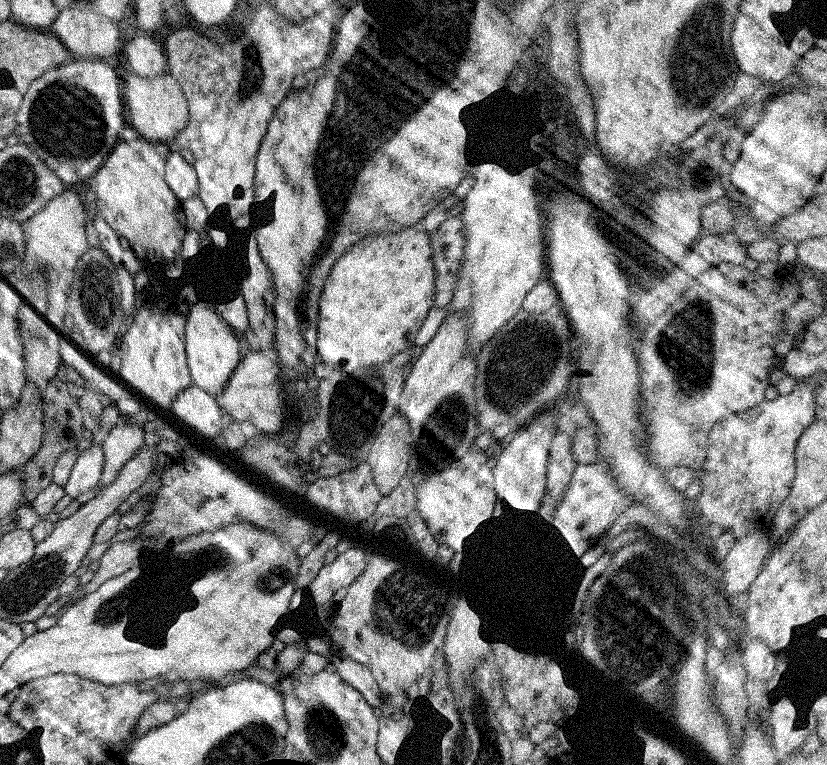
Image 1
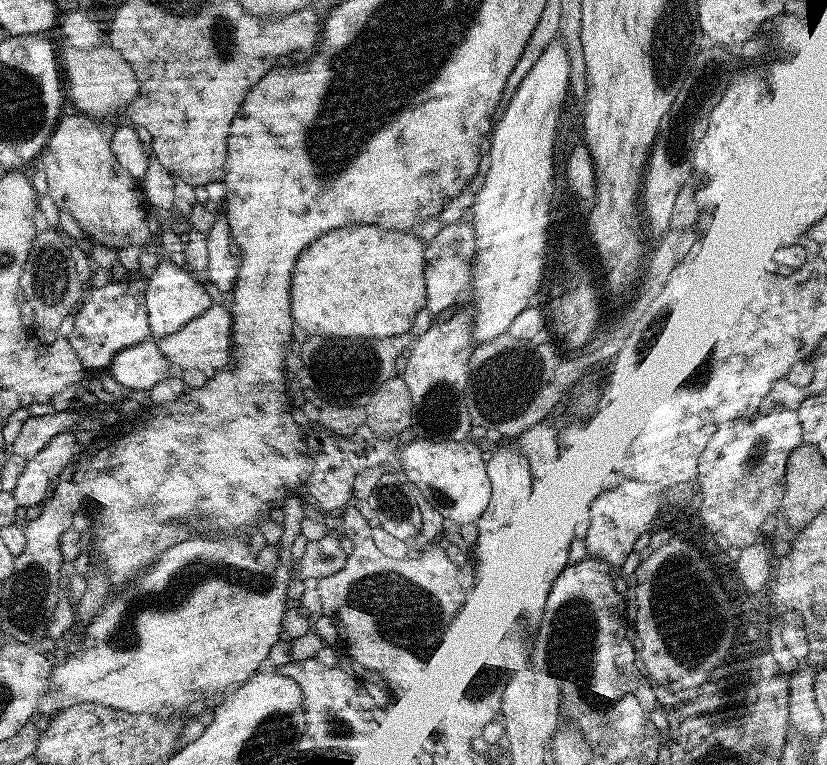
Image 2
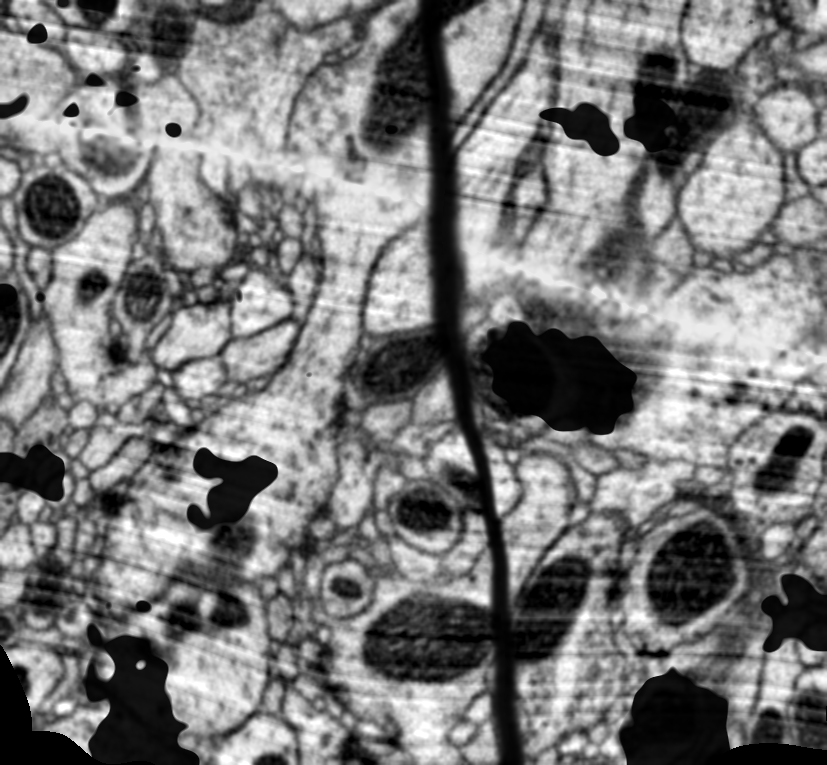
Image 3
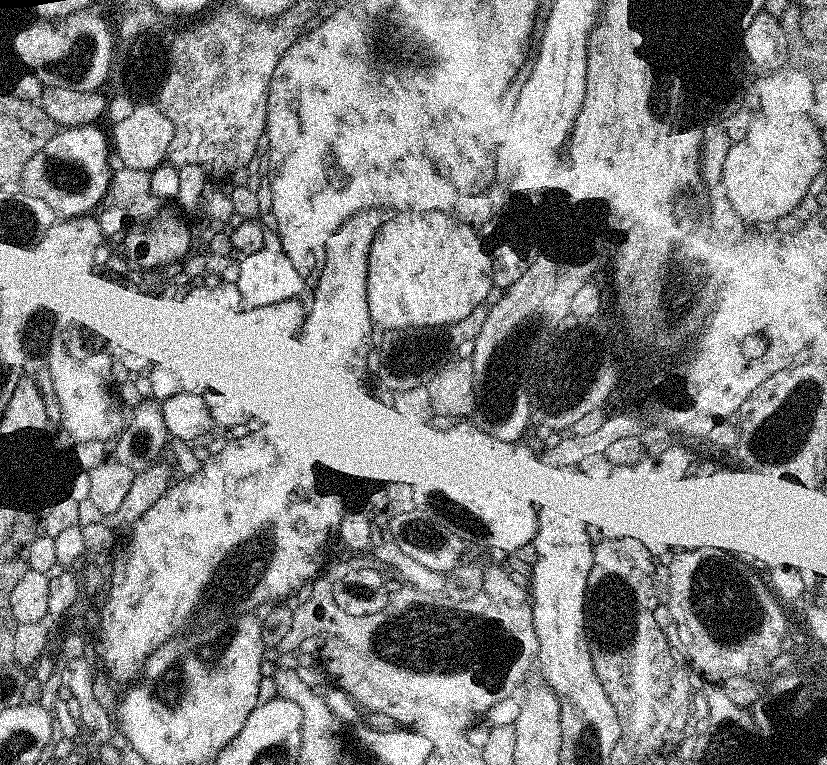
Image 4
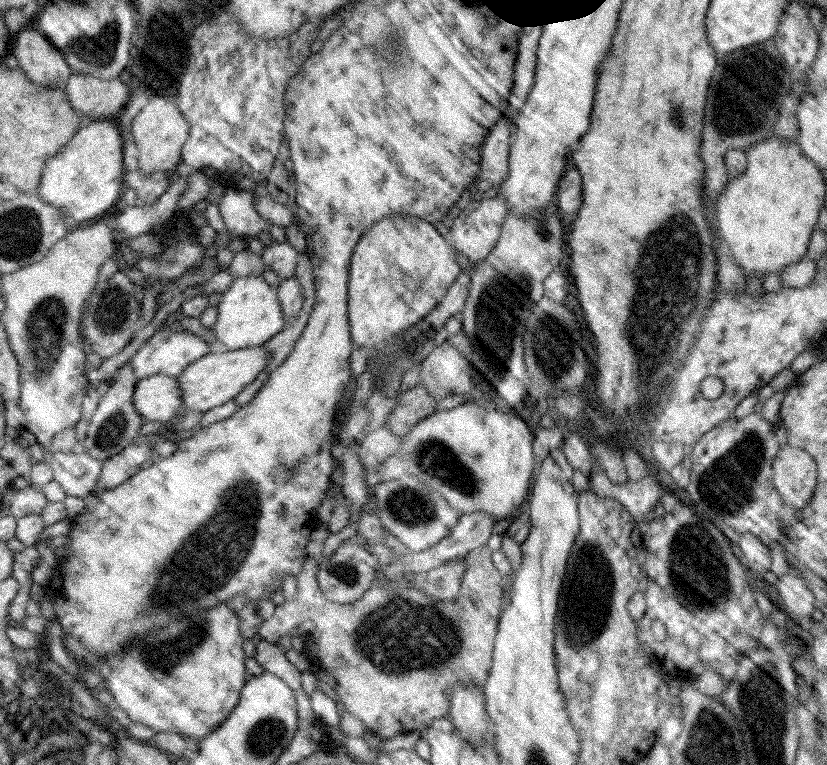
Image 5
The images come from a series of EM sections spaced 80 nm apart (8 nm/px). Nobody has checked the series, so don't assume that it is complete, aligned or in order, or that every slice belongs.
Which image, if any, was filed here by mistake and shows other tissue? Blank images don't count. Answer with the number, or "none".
none

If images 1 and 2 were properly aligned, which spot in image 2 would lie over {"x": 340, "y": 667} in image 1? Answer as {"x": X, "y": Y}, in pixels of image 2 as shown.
{"x": 349, "y": 663}

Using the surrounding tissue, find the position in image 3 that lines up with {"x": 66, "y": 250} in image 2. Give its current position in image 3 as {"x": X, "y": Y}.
{"x": 155, "y": 274}

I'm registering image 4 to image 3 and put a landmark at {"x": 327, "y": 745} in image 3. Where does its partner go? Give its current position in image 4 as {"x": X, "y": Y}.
{"x": 325, "y": 726}

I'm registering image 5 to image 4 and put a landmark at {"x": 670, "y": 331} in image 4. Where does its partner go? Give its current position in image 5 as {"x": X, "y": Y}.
{"x": 637, "y": 345}

